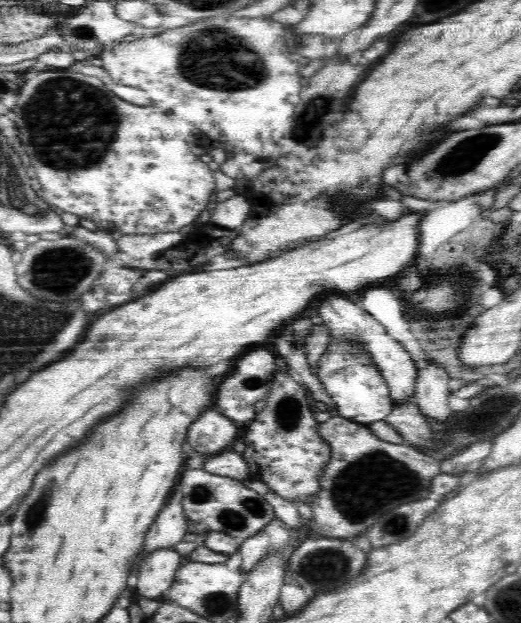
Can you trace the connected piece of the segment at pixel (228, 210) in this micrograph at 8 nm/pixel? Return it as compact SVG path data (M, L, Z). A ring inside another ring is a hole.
M238 193L229 198L221 198L217 205L213 205L209 223L223 229L235 229L241 227L249 215L250 203L245 195Z

